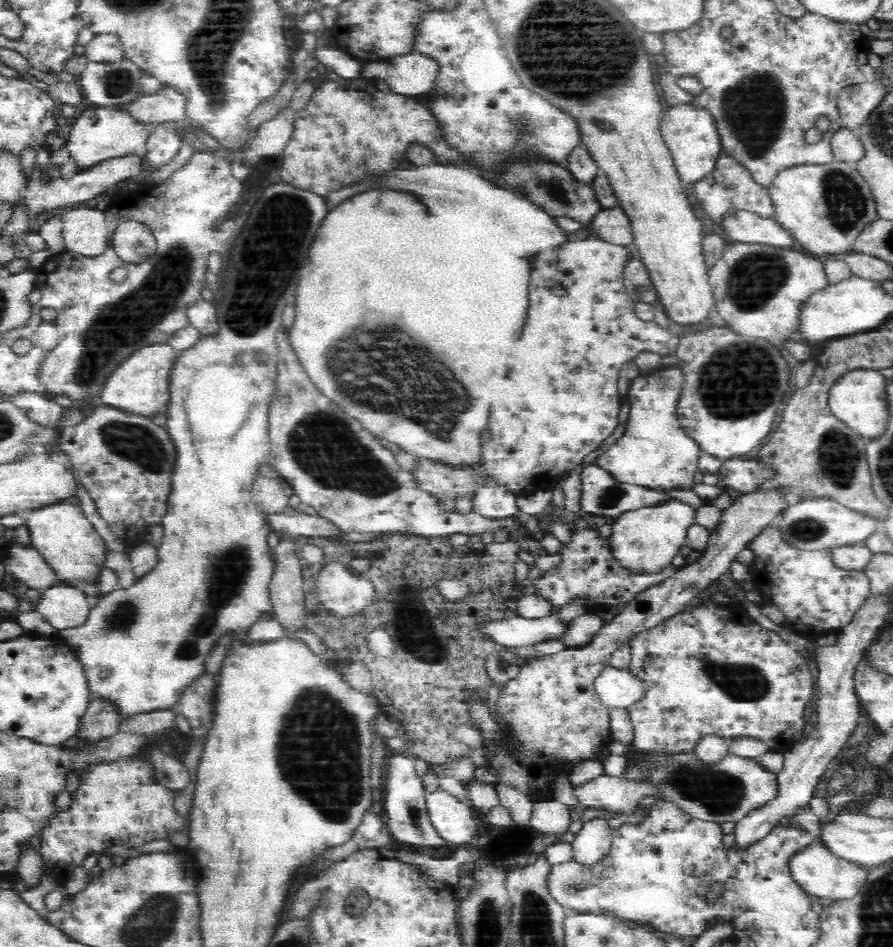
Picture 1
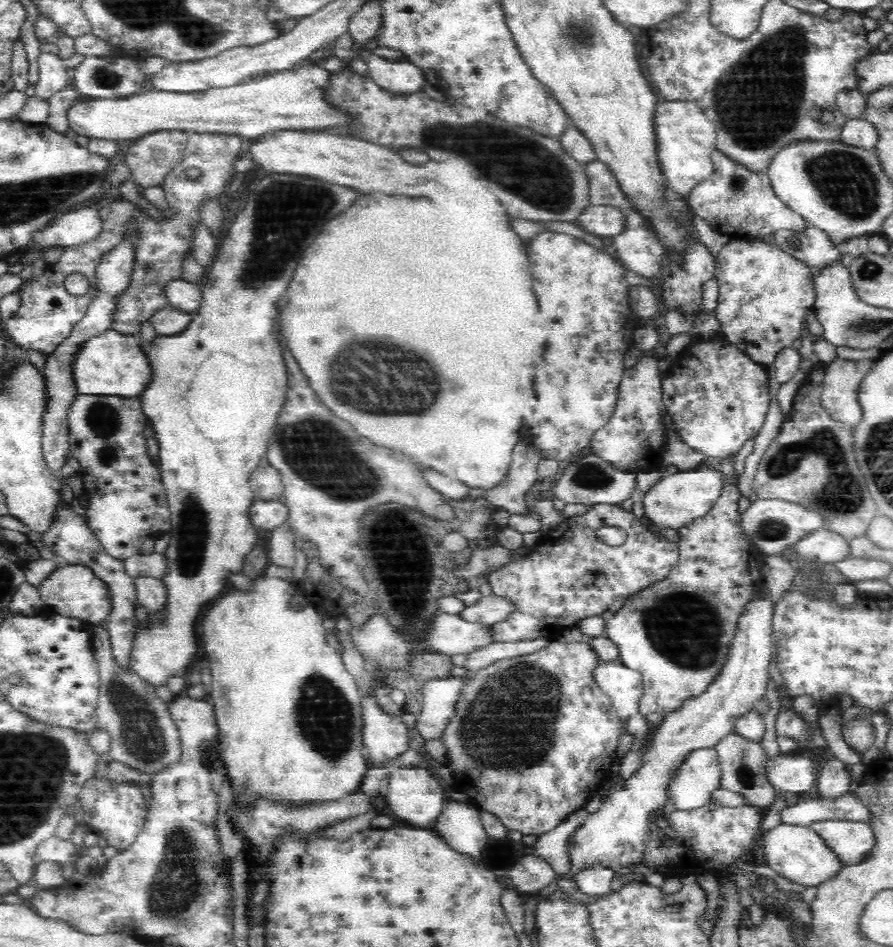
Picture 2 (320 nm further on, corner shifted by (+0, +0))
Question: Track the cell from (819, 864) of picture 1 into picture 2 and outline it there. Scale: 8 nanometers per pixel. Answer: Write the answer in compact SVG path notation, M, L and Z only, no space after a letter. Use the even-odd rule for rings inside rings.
M783 822L764 834L762 847L767 865L774 872L806 888L818 888L822 884L830 883L840 876L840 872L844 872L844 868L847 867L836 852L826 844L826 841L807 826Z

